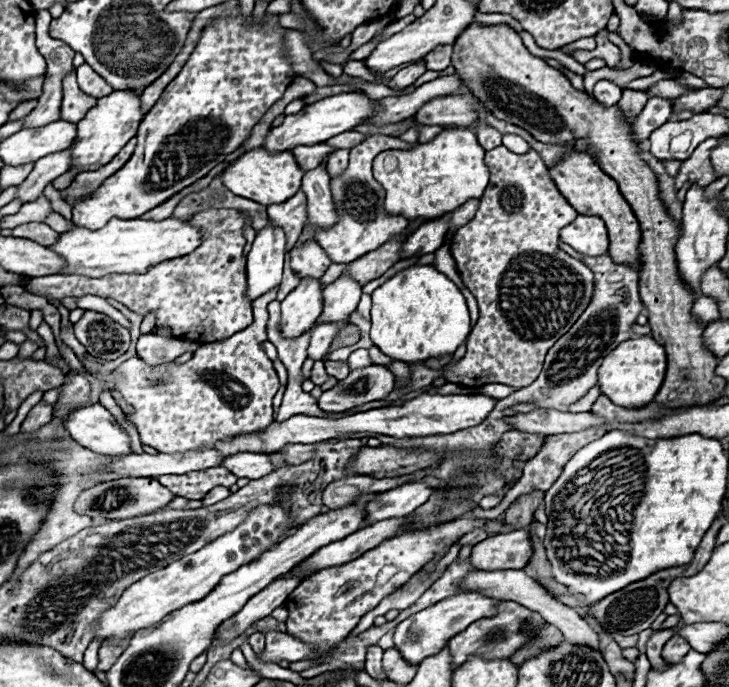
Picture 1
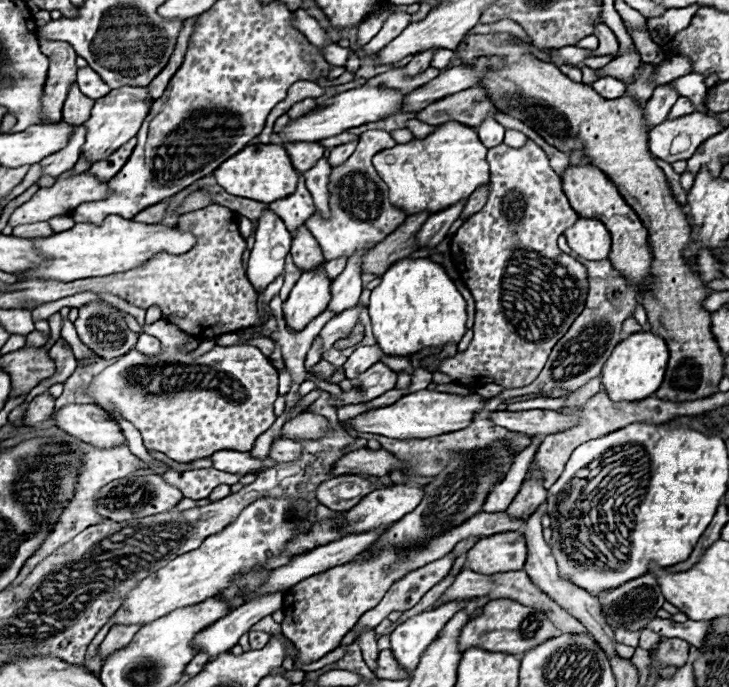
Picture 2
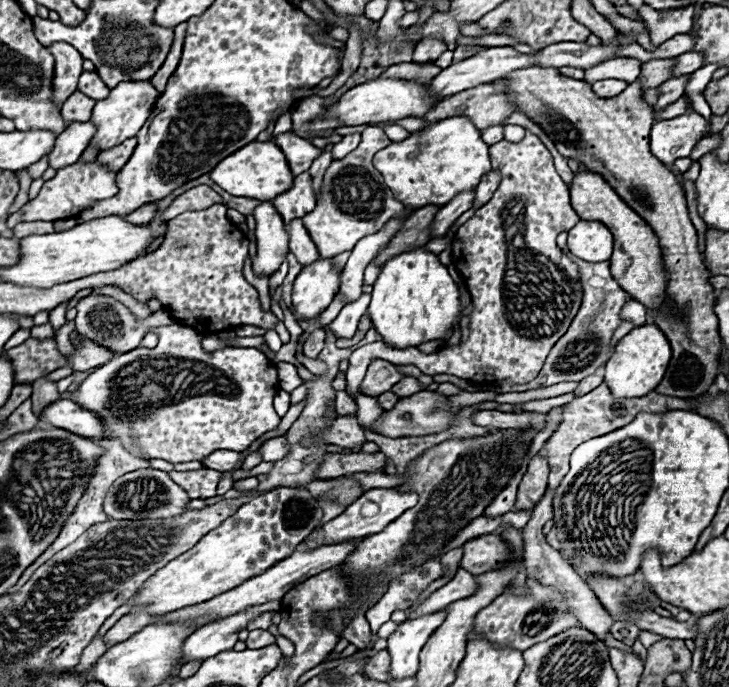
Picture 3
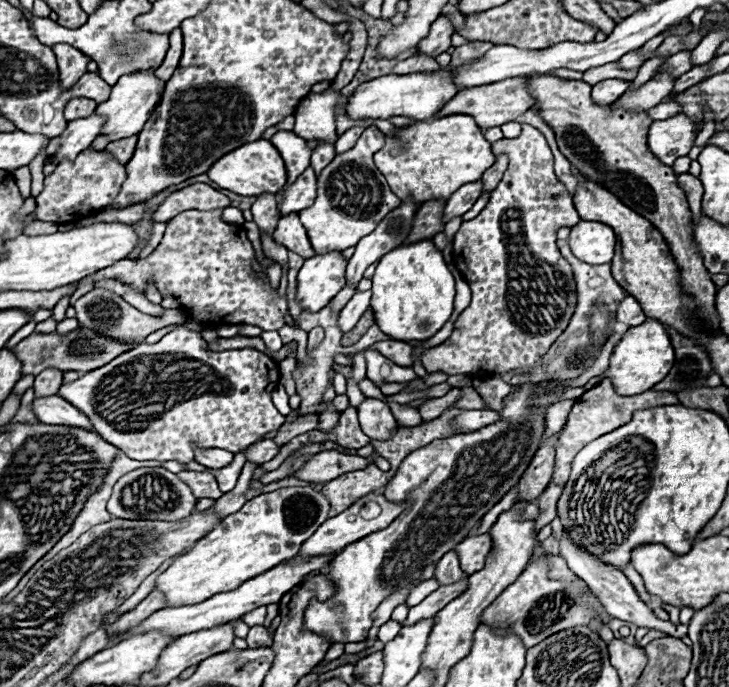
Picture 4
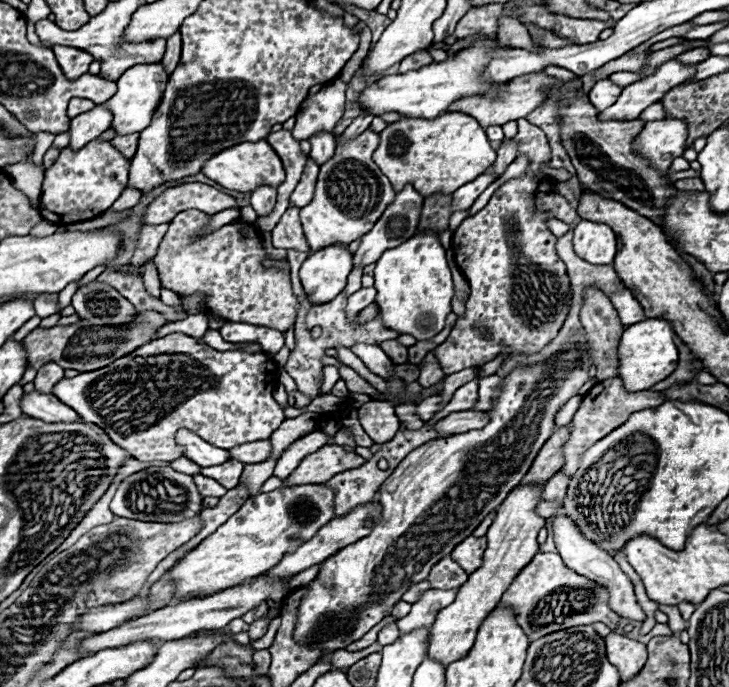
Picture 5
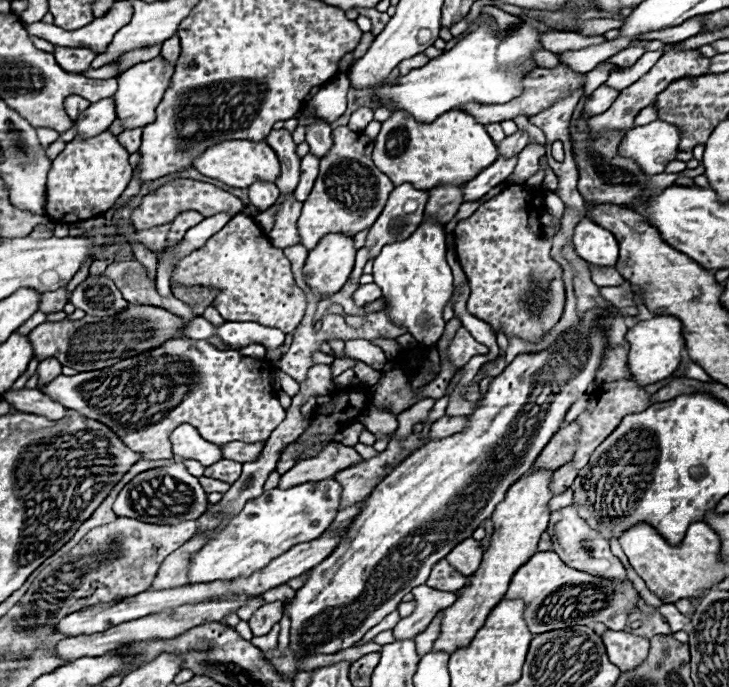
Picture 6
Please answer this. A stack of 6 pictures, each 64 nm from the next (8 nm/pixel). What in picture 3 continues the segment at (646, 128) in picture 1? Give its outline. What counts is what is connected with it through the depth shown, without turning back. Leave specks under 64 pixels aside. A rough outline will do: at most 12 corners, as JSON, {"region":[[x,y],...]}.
{"region":[[690,74],[666,80],[658,104],[674,102],[684,94]]}

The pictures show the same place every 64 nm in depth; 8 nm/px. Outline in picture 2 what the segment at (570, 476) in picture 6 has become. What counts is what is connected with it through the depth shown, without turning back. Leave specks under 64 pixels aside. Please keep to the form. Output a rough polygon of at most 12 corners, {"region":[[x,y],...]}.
{"region":[[542,504],[524,524],[524,570],[586,626],[608,656],[614,630],[598,598],[560,576],[542,536]]}

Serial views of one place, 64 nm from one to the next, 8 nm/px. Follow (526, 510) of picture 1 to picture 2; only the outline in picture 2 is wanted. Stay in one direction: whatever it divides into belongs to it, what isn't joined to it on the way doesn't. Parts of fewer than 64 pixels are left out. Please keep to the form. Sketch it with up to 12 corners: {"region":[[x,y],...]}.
{"region":[[540,472],[522,482],[508,506],[510,516],[526,520],[546,500]]}

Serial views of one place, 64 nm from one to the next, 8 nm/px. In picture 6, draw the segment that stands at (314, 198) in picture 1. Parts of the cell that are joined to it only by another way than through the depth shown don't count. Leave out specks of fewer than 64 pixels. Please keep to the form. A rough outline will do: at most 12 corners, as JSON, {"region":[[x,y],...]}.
{"region":[[316,118],[306,126],[310,152],[322,158],[332,146],[332,128]]}

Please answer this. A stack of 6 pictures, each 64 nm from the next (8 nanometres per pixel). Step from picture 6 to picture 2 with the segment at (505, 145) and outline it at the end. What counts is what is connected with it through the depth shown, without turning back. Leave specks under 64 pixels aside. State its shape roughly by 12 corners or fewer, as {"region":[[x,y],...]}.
{"region":[[490,184],[480,186],[466,202],[462,216],[478,212],[486,200]]}

